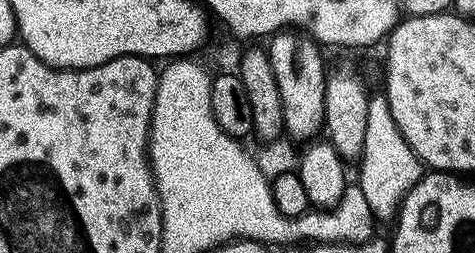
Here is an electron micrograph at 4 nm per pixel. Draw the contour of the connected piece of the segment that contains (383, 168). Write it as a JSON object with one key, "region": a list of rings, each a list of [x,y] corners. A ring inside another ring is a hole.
{"region":[[[383,95],[370,96],[367,107],[367,136],[363,139],[363,152],[359,164],[361,164],[359,184],[371,211],[378,222],[392,222],[401,208],[401,200],[422,177],[423,166],[415,151],[411,151],[407,139],[403,139],[403,135],[398,131],[387,99]]]}

